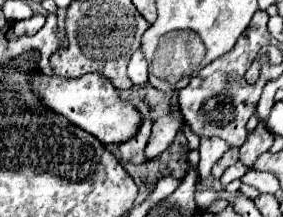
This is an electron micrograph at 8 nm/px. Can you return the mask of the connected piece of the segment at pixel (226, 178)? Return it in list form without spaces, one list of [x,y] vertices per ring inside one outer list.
[[[236,162],[236,164],[232,164],[232,166],[230,166],[230,168],[224,172],[224,176],[220,178],[222,186],[230,184],[230,182],[232,182],[232,180],[236,180],[236,178],[242,178],[246,170],[248,170],[248,168],[244,168],[244,164],[242,164],[242,162]]]

